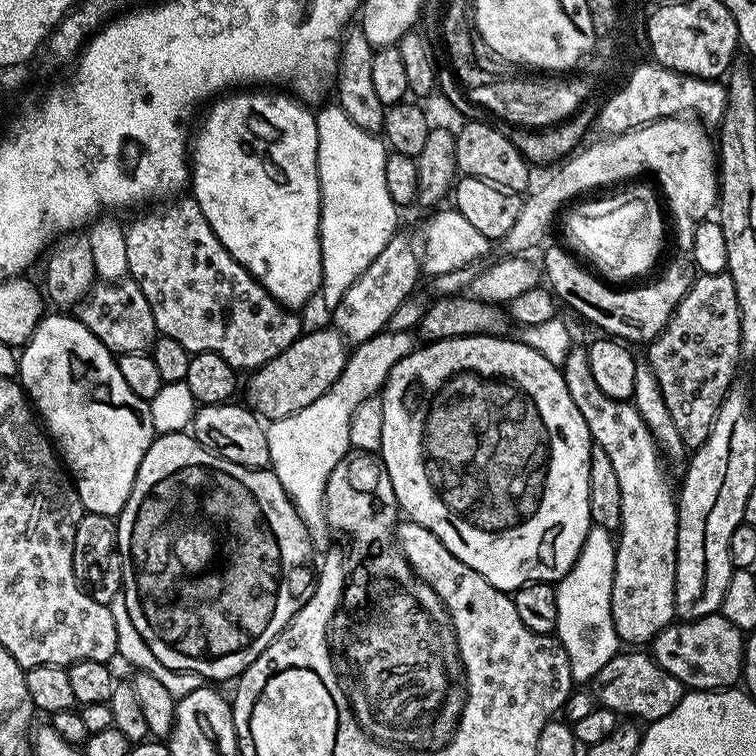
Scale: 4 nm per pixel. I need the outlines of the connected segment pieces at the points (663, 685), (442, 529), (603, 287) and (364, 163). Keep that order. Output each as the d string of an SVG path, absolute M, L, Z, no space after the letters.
M624 650L610 662L599 665L594 683L594 695L603 707L617 714L625 712L628 715L625 717L635 718L640 722L666 718L666 714L670 714L670 710L674 710L674 706L682 702L686 691L683 682L674 678L674 674L663 672L651 655L644 650Z
M459 336L453 340L434 340L425 343L423 345L425 348L417 347L409 356L402 358L402 362L395 364L392 367L392 373L388 375L388 381L384 383L382 389L382 399L384 402L382 406L382 442L380 443L378 456L382 461L383 471L390 478L390 482L394 486L394 494L396 495L399 511L407 519L413 520L416 524L426 526L426 530L434 533L442 542L442 546L446 546L446 550L450 550L450 554L454 554L454 558L466 562L466 566L470 566L475 572L482 574L482 578L486 578L486 582L490 582L498 591L511 594L517 588L522 587L523 584L559 582L574 566L574 562L578 558L578 554L588 537L588 529L593 527L592 515L590 514L590 458L592 457L594 441L590 430L586 426L586 418L582 418L582 414L578 414L578 406L574 406L574 398L570 398L570 390L566 390L563 371L557 365L550 363L546 358L542 358L542 354L538 354L538 350L521 344L519 339L508 339L504 336Z
M547 248L543 249L542 276L552 295L563 307L565 304L566 307L573 308L582 319L597 324L604 331L601 333L621 342L655 340L656 335L668 325L672 311L678 306L678 302L682 302L686 290L698 275L691 259L684 258L674 261L653 284L644 284L641 288L613 286L601 279L595 271L587 267L584 269L566 249Z
M338 106L319 109L316 112L318 126L318 182L320 183L320 257L322 258L323 295L328 295L332 302L344 297L344 292L386 250L388 243L398 234L396 223L399 222L398 205L390 198L386 190L386 145L379 135L354 126L350 118Z

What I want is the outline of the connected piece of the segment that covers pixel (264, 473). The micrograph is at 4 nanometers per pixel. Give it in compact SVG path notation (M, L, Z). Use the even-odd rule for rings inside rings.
M187 431L157 435L138 466L130 498L116 520L115 551L119 552L122 562L122 595L130 614L130 622L134 622L134 630L142 634L154 658L158 658L162 666L172 668L175 672L197 672L208 682L231 681L239 677L241 672L245 672L256 661L258 654L262 654L262 650L272 644L275 636L292 621L294 614L298 614L298 610L308 600L308 593L314 587L314 572L313 569L312 572L308 569L308 555L312 552L308 528L309 525L297 514L286 490L268 468L247 468L226 458L218 458L214 453L207 452Z

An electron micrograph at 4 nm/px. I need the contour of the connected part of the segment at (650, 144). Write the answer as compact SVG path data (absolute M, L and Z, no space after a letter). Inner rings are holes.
M668 116L665 120L655 120L628 132L600 138L604 140L597 144L589 143L581 147L553 171L557 172L536 193L533 191L524 200L518 222L514 222L510 234L504 236L503 251L508 254L528 254L531 248L539 249L556 220L556 211L567 200L591 188L604 188L607 184L628 180L639 172L653 172L656 175L662 196L664 191L667 211L671 219L672 216L676 219L676 240L684 250L691 249L697 224L709 219L718 204L718 148L713 133L711 136L707 131L711 132L699 119Z

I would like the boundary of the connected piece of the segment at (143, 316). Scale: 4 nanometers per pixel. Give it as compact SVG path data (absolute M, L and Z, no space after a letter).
M131 278L97 283L83 301L83 308L84 325L92 331L94 338L102 341L113 353L149 351L157 338L150 302L146 302L146 294L142 294L142 290Z

